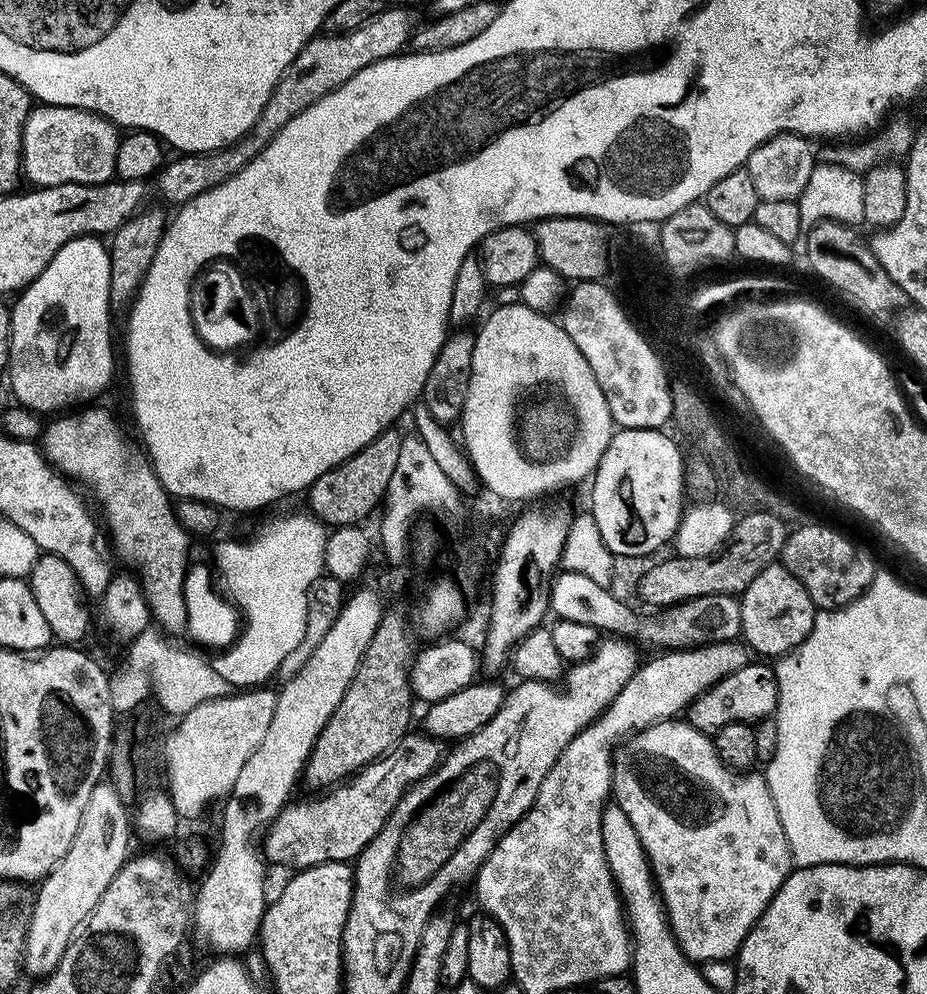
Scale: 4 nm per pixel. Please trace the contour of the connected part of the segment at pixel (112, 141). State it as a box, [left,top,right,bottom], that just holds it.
[23,104,120,188]

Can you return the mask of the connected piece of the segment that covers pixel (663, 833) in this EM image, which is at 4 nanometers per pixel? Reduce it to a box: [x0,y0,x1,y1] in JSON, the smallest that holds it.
[612,718,794,965]

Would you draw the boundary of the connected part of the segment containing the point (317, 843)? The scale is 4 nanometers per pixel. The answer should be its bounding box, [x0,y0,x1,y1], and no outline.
[262,730,442,870]

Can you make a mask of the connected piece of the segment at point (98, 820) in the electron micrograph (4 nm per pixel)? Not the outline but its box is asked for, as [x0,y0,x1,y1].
[22,784,130,978]

